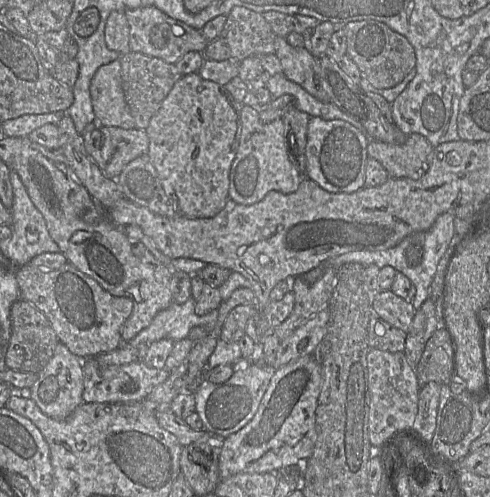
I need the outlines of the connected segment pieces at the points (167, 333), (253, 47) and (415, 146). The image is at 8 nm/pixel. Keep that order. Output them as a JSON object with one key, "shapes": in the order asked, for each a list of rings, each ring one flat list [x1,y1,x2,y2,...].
{"shapes":[[[190,298,183,304,173,303,160,311,151,324,141,330,130,342,122,343,130,347,147,348,152,342,168,338,174,342,188,337,195,326,203,327,211,333,216,325,218,310,199,316,195,313,196,300]],[[243,6,232,7,224,14,225,22,220,33,211,40,202,52,205,59,223,61,232,59,242,61,252,55,275,53,275,37,269,24,260,13]],[[413,133,402,145,369,140,367,154,381,163,392,178,420,178,430,165,434,147,420,134]]]}

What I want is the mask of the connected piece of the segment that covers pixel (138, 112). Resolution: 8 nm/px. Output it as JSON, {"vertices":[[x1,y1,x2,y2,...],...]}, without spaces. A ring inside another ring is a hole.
{"vertices":[[138,52,121,55,121,83,124,97,134,118,136,129,146,130,174,84,183,76,174,64]]}

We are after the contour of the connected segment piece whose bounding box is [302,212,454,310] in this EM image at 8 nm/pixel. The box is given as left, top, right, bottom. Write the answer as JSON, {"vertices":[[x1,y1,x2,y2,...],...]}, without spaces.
{"vertices":[[446,212,437,217,429,230,412,233,392,248,381,251,359,250,348,252,327,260,302,276,307,283,312,284,323,275,323,272,327,267,338,269,346,263,359,263,364,267,370,264,375,264,380,269,385,266,391,266,397,272,404,274,415,286,416,294,412,300,412,304,415,310,417,310,430,295,430,286,436,273,437,265,449,248,453,235,454,216,452,213]]}

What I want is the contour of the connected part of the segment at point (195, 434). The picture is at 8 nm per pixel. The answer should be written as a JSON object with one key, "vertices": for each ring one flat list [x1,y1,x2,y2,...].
{"vertices":[[171,409,158,412,157,420,162,428,174,434,183,447,194,442,208,442,211,446,223,446,224,437,213,436,206,430,194,430,185,419,175,415]]}

